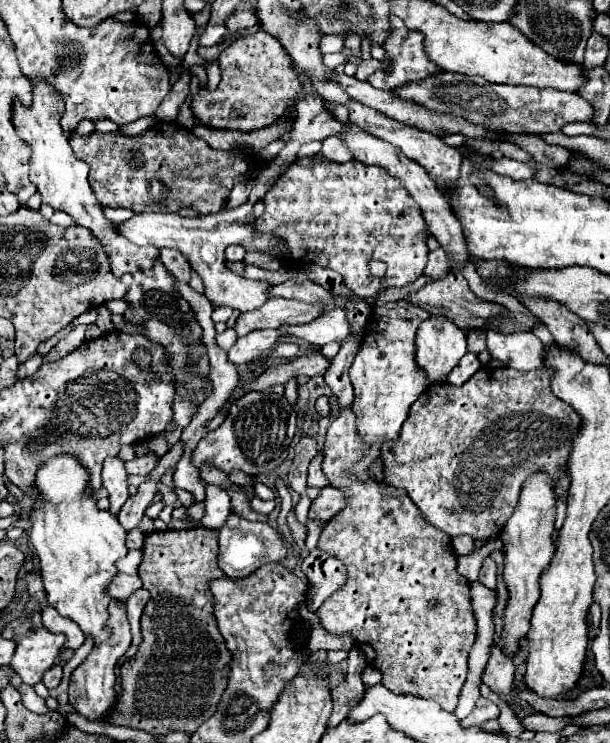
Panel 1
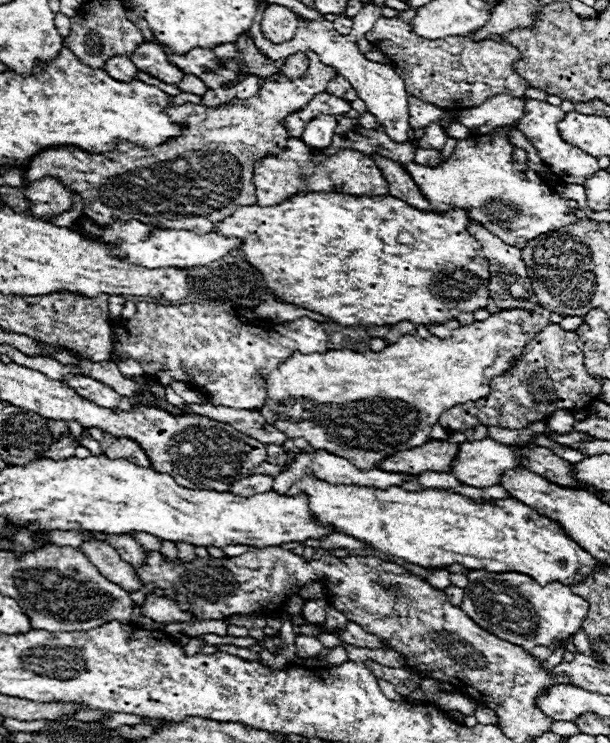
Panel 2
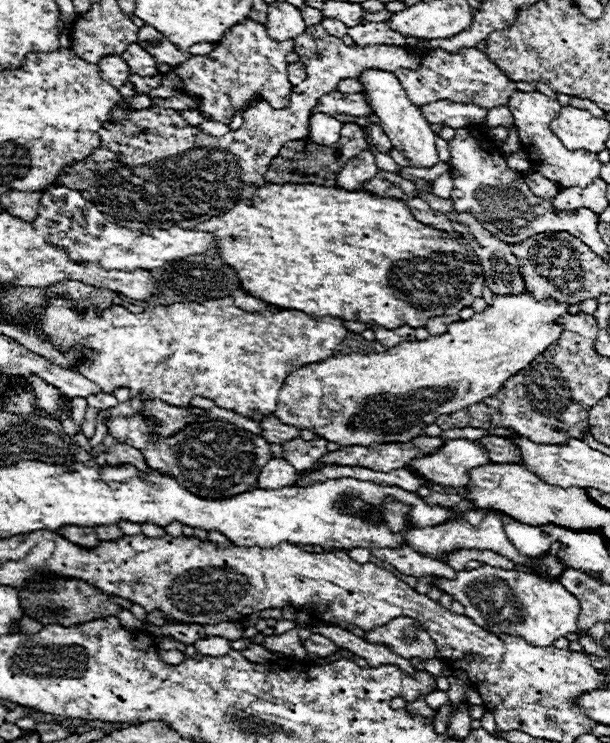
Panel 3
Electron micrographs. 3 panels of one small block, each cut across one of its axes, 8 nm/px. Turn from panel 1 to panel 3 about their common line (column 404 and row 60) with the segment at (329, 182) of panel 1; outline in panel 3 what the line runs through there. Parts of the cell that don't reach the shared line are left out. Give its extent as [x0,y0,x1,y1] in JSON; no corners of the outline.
[174,20,294,124]

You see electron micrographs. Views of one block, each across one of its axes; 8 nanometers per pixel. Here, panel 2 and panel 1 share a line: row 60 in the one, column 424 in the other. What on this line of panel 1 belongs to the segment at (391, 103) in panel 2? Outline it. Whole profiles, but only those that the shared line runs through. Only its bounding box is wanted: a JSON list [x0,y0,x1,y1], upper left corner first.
[416,316,466,382]

